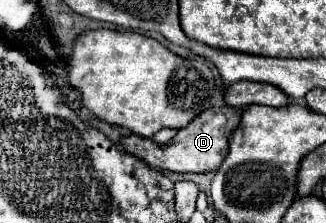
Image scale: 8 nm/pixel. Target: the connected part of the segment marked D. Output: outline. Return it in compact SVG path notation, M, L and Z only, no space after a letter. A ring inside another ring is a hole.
M230 105L210 107L202 111L188 127L180 129L180 141L158 145L152 139L130 135L122 139L122 147L124 151L136 155L138 159L142 159L144 163L148 163L152 169L158 169L158 171L176 171L176 173L216 171L228 153L228 141L240 123L240 113L242 109L236 109ZM224 131L226 131L226 137L224 137Z

